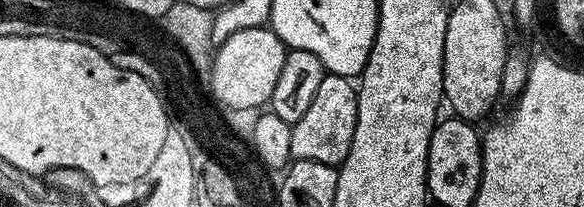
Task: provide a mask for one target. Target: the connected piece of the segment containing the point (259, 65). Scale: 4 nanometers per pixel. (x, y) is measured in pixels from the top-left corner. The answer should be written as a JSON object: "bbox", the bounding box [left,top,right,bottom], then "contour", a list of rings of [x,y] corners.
{"bbox":[210,26,288,111],"contour":[[[266,26],[244,28],[240,32],[232,32],[232,36],[225,38],[217,49],[214,67],[210,70],[210,86],[214,89],[215,96],[234,110],[257,111],[265,107],[276,88],[276,80],[284,69],[288,49],[278,39],[276,32]]]}

